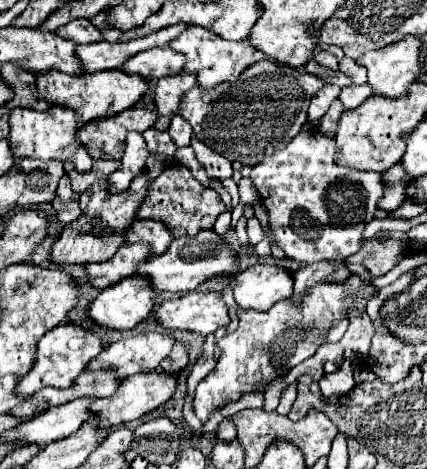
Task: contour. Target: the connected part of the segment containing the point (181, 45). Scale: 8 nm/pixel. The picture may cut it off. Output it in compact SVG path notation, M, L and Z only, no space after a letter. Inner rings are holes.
M187 27L177 39L169 43L169 47L185 55L183 73L197 73L197 83L201 87L215 87L217 83L235 81L241 75L241 71L245 71L245 67L253 65L259 59L265 59L261 51L257 51L255 47L249 47L249 41L239 41L239 43L225 41L203 27Z

